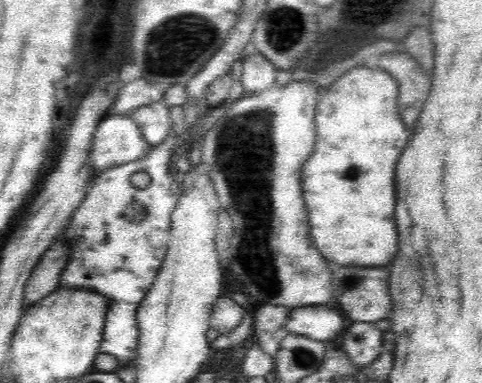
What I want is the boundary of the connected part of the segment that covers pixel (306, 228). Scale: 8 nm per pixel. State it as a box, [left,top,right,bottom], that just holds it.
[200,82,332,308]

